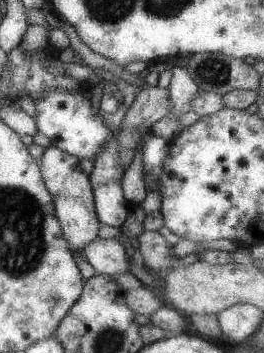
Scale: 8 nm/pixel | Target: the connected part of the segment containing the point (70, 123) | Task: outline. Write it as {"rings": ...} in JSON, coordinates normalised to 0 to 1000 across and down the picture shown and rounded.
{"rings":[[[197,252],[167,263],[152,280],[129,280],[133,314],[129,348],[136,371],[189,399],[189,414],[261,433],[288,450],[356,456],[364,439],[379,439],[379,422],[394,405],[432,382],[394,348],[394,323],[371,314],[356,286],[341,286],[280,258],[242,252]]]}

